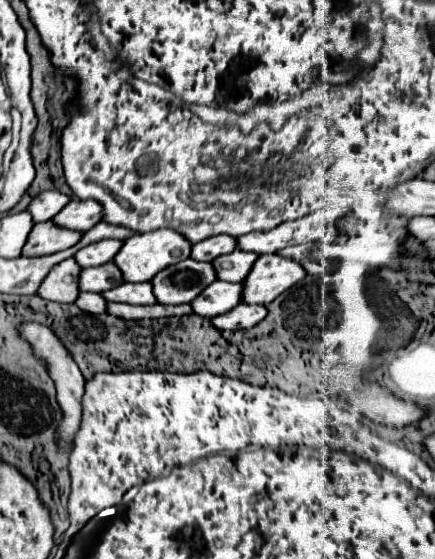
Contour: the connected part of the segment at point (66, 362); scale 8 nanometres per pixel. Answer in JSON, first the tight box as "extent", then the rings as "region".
{"extent":[19,323,85,447],"region":[[[21,323],[19,335],[31,345],[35,357],[41,359],[47,365],[47,371],[49,371],[51,379],[55,381],[55,385],[57,385],[57,401],[59,401],[59,405],[63,409],[63,415],[65,415],[63,423],[57,429],[57,441],[65,447],[65,445],[69,445],[73,441],[73,437],[75,437],[75,433],[79,429],[81,411],[83,411],[81,397],[83,397],[83,391],[85,391],[85,379],[83,379],[79,367],[77,367],[75,359],[71,357],[71,353],[67,353],[65,345],[61,345],[59,337],[47,325],[41,325],[41,323]]]}

